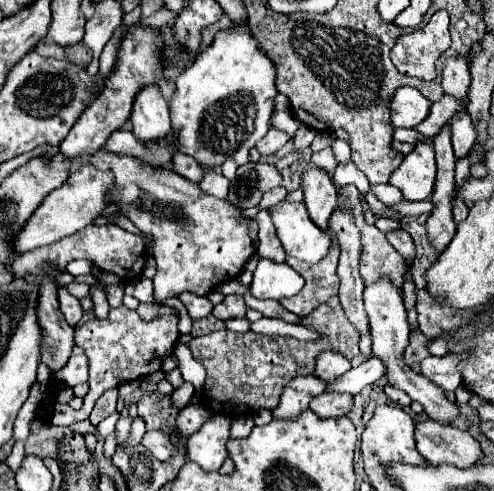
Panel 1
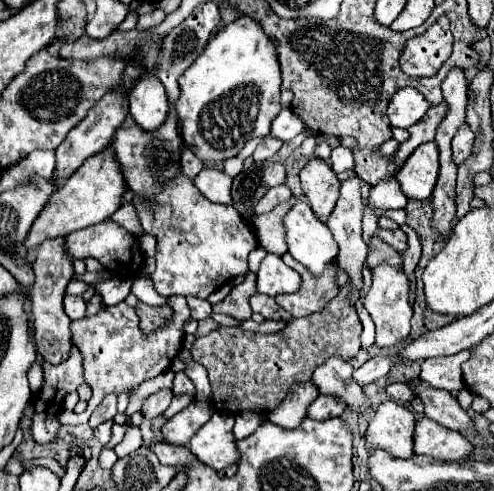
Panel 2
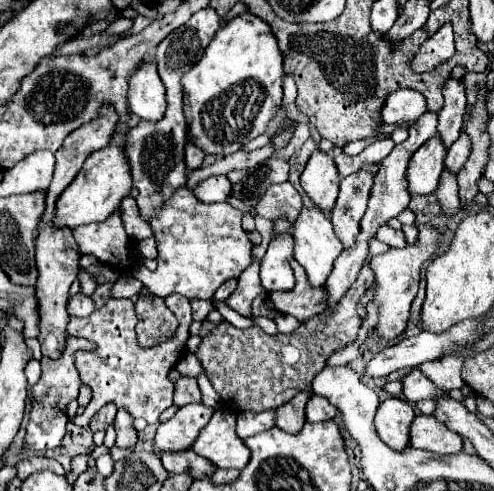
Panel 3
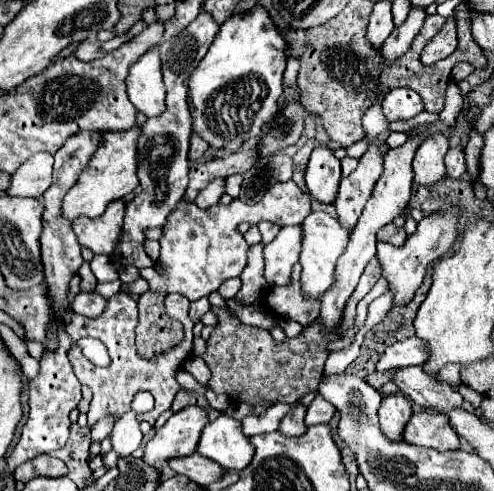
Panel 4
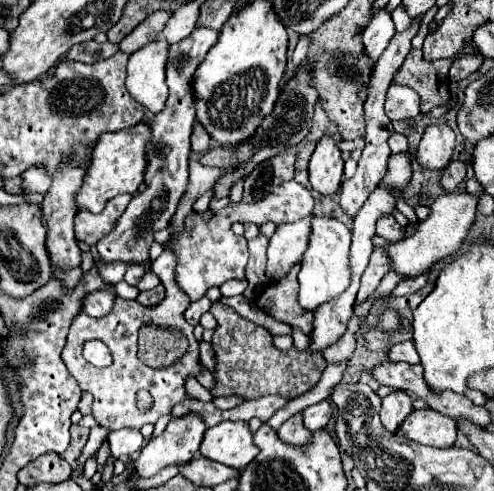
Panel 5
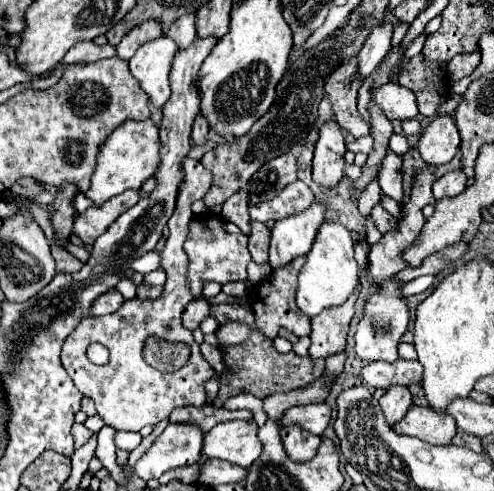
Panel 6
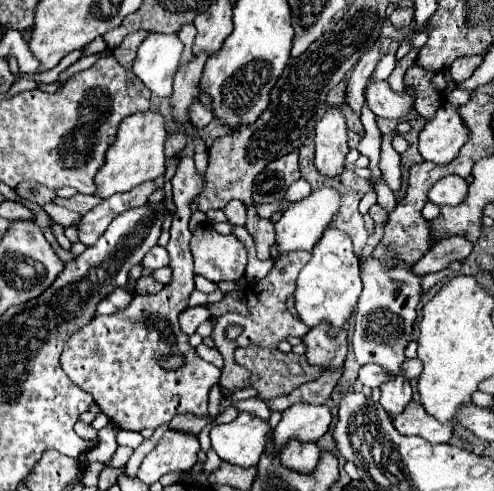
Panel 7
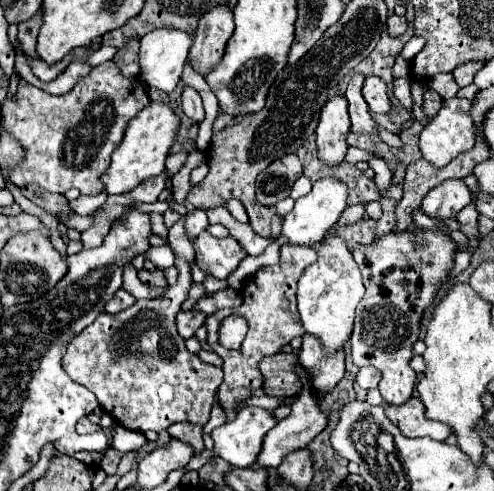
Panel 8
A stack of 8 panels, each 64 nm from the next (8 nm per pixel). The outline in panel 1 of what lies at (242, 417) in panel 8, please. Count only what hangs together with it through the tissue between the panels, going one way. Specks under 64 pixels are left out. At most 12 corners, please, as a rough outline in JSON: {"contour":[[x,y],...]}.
{"contour":[[212,416],[186,442],[204,470],[228,458],[230,418]]}

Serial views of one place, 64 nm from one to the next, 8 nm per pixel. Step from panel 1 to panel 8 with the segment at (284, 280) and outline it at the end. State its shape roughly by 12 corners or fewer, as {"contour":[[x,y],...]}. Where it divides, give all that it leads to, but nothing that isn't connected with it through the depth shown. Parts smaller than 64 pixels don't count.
{"contour":[[320,178],[284,216],[290,244],[314,246],[346,208],[348,186]]}

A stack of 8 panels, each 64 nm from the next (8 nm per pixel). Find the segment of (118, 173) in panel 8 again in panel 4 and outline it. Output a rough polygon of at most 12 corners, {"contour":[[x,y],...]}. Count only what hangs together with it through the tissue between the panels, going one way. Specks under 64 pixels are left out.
{"contour":[[140,126],[106,132],[64,196],[68,220],[102,216],[140,184]]}

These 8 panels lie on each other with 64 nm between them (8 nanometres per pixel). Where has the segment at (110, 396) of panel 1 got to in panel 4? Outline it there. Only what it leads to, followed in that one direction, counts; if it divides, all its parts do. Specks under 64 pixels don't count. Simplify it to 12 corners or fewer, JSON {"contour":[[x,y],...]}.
{"contour":[[102,418],[92,426],[92,442],[108,438],[114,420]]}

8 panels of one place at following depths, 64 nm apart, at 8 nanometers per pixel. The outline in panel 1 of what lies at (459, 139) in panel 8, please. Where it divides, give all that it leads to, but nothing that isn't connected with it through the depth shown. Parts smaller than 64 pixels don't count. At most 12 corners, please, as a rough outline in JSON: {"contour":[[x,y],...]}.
{"contour":[[418,144],[392,172],[404,200],[434,190],[432,144]]}

